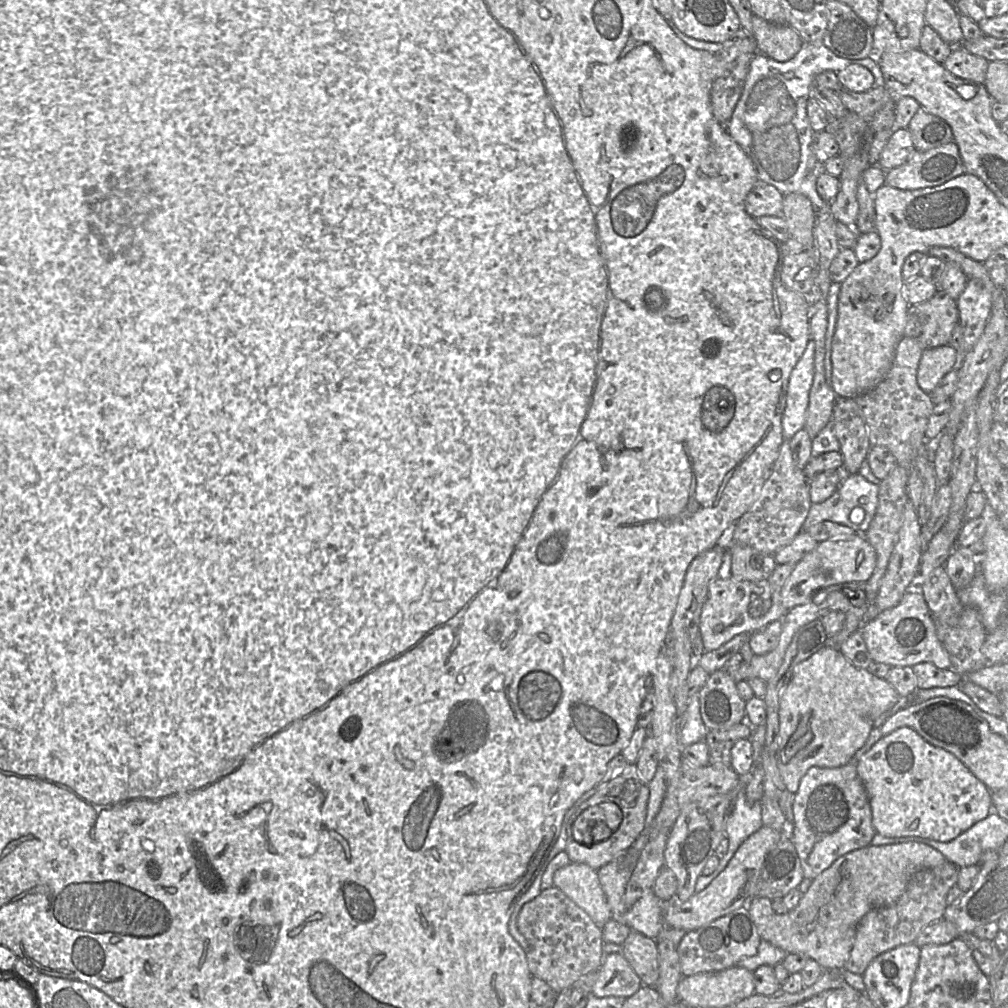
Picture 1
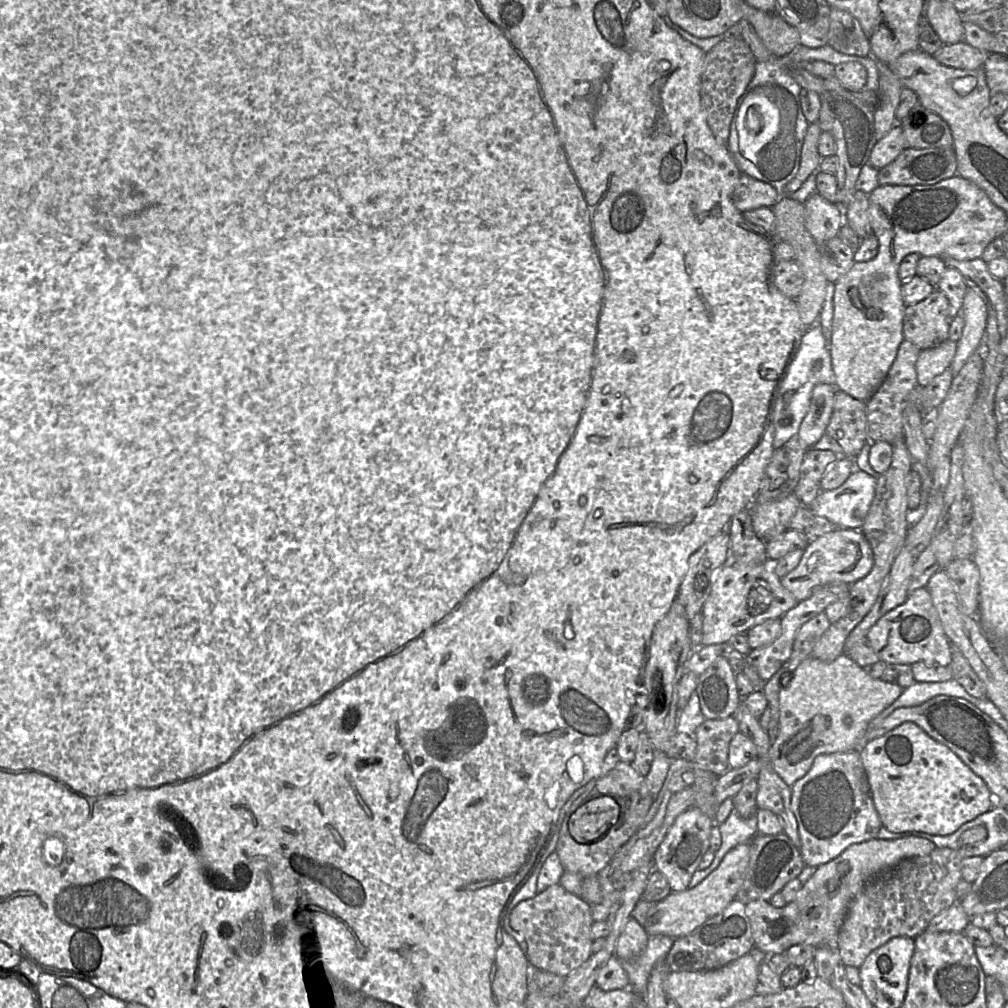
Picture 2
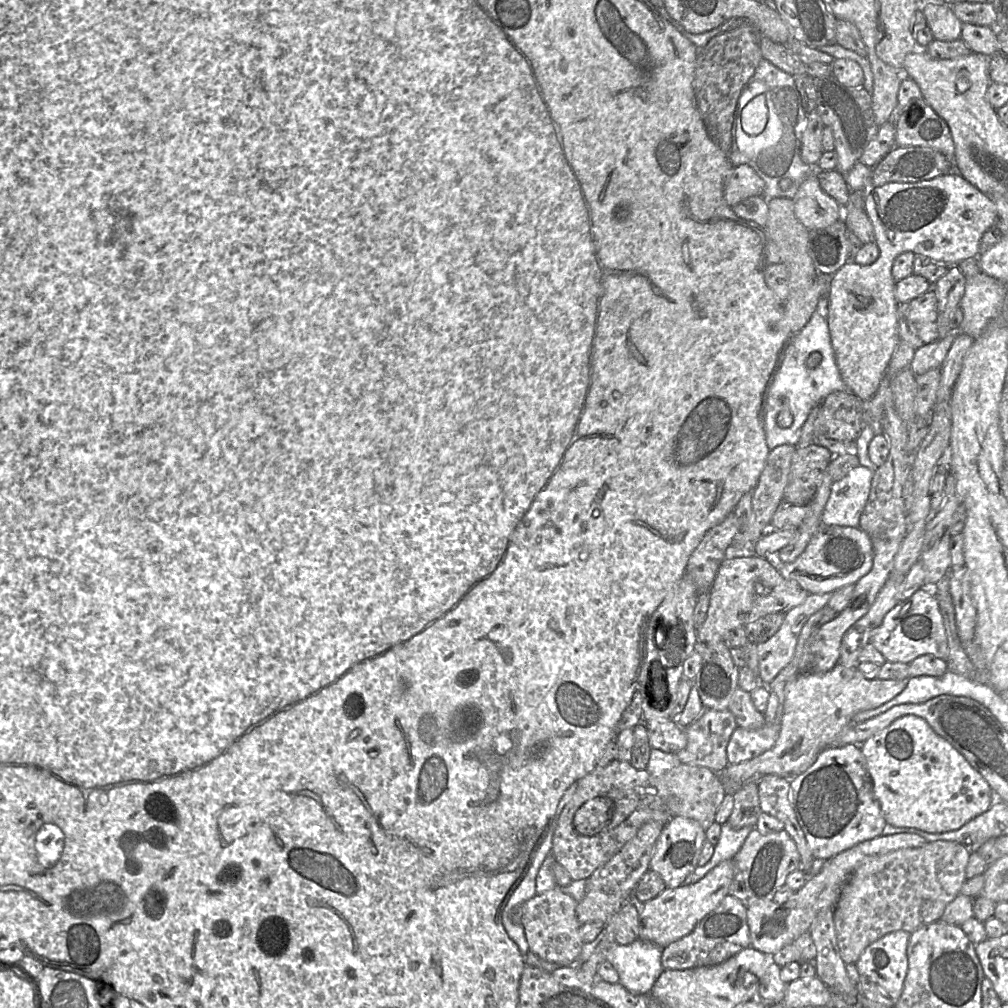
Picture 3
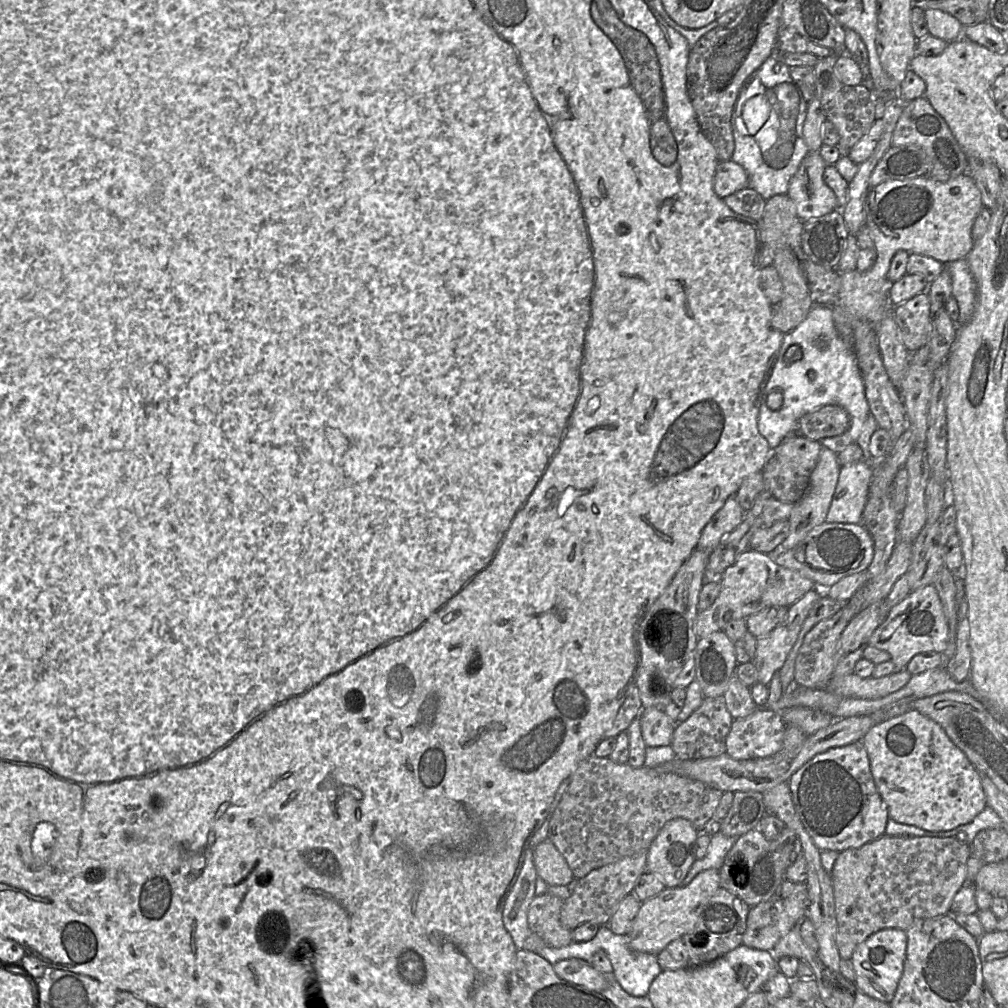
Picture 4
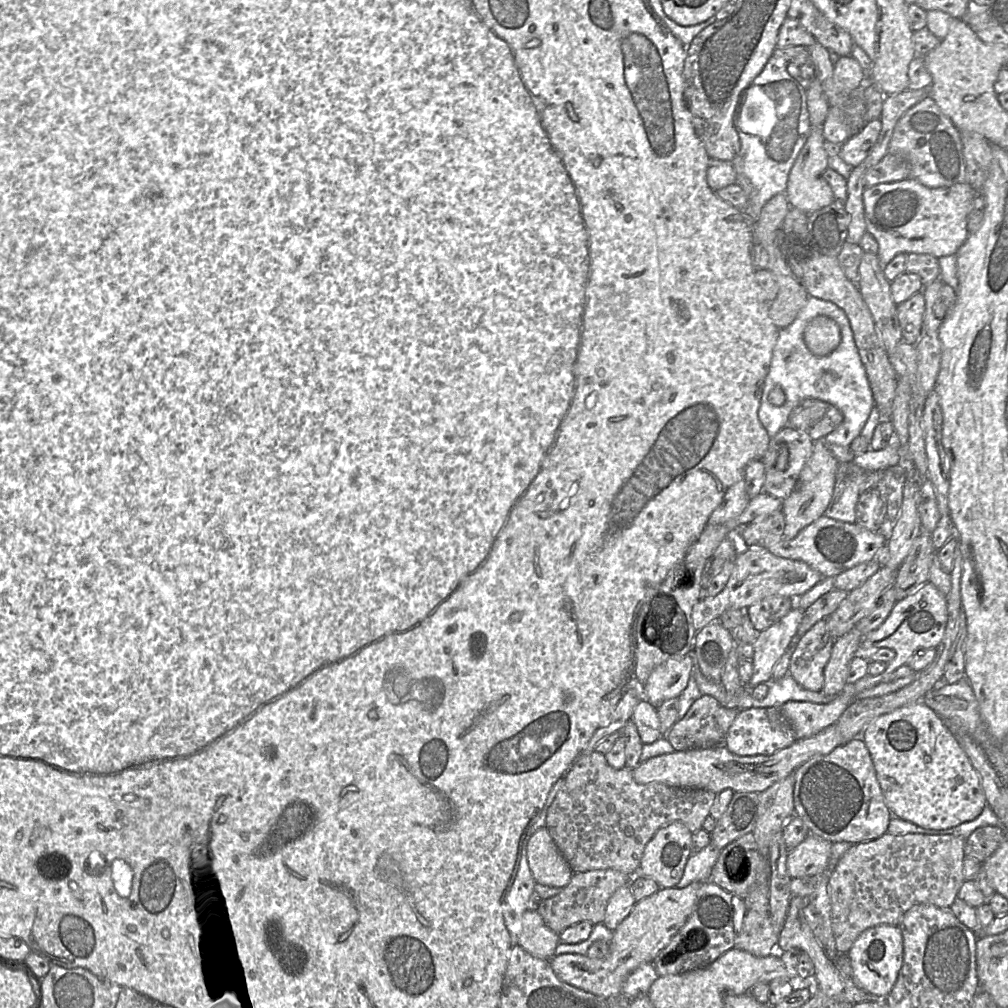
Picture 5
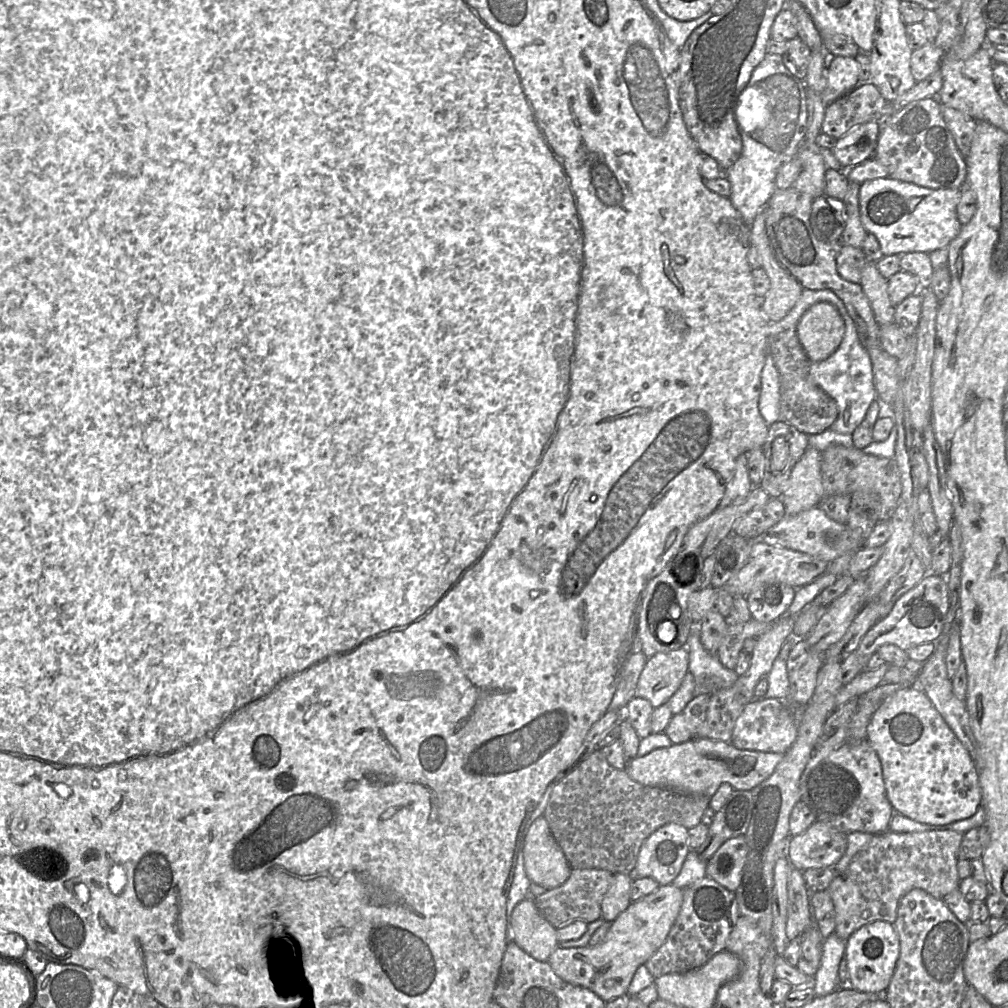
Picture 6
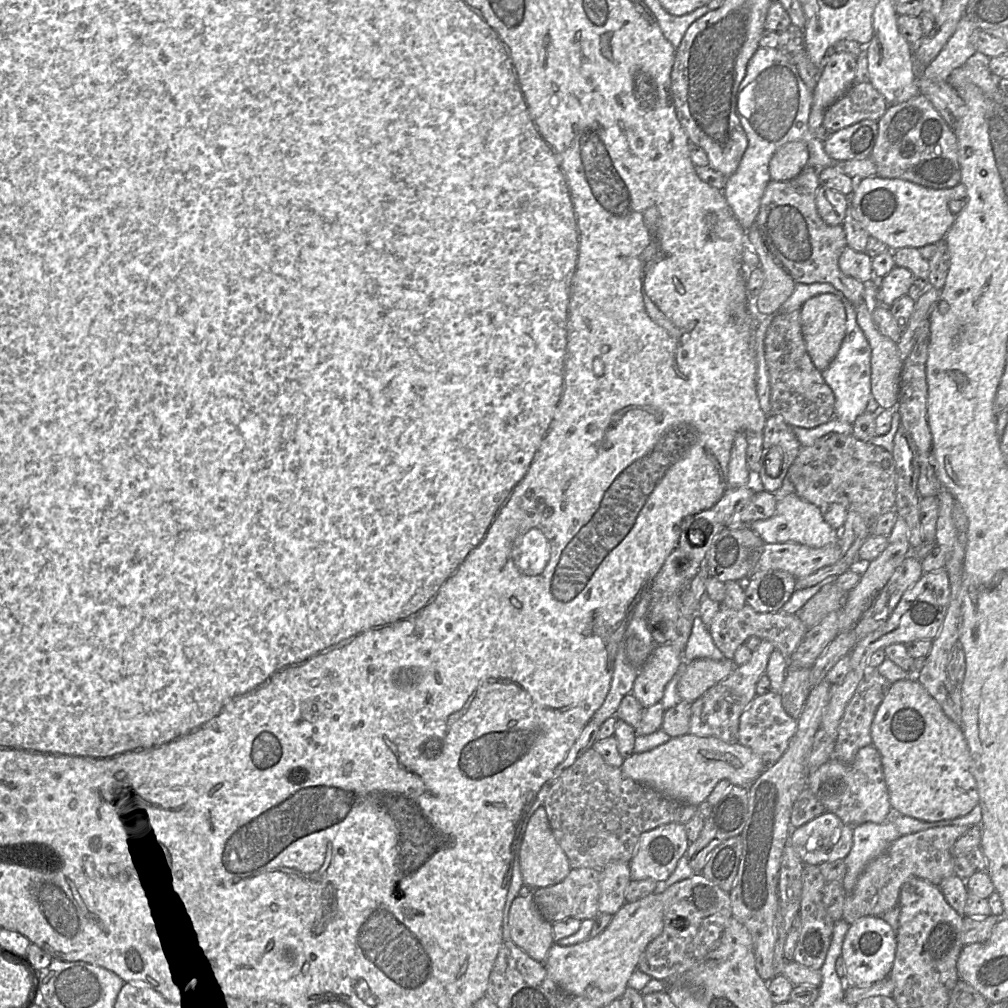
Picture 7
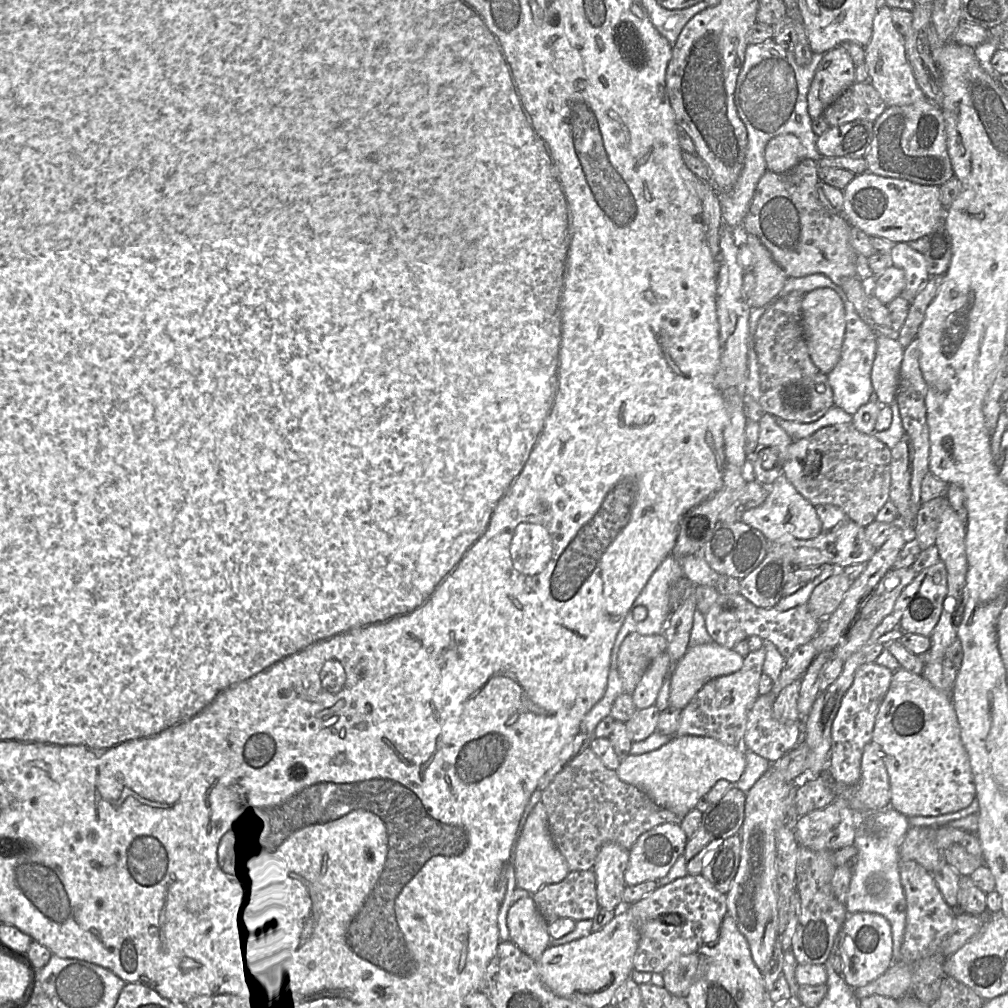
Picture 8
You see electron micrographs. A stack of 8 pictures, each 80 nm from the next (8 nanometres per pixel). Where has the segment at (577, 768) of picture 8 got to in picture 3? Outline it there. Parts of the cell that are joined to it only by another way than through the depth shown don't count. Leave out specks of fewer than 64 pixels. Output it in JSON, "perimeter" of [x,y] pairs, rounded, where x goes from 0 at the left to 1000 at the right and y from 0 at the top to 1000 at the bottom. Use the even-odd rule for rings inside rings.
{"perimeter":[[[609,754],[591,762],[572,774],[571,785],[553,811],[548,833],[548,848],[563,865],[567,873],[584,871],[626,833],[641,816],[662,816],[671,810],[691,814],[700,824],[707,815],[720,783],[712,767],[697,760],[676,756],[656,770],[647,770],[642,764],[630,763],[625,756]],[[588,793],[601,794],[604,813],[596,825],[588,829],[576,828],[569,819],[569,810],[577,800]]]}

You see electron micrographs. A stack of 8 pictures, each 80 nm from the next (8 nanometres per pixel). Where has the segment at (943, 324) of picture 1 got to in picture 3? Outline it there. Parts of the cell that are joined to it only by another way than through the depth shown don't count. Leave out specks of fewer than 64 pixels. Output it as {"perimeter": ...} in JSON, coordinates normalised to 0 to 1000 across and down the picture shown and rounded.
{"perimeter":[[[927,288],[893,301],[890,307],[891,328],[894,338],[907,346],[931,337],[931,299]]]}

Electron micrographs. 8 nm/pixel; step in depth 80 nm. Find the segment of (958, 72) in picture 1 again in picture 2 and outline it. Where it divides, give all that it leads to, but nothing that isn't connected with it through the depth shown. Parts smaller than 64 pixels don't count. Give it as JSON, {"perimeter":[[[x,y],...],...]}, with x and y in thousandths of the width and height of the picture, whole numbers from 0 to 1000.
{"perimeter":[[[955,40],[948,44],[937,44],[926,57],[937,65],[953,69],[968,69],[975,67],[979,54]]]}

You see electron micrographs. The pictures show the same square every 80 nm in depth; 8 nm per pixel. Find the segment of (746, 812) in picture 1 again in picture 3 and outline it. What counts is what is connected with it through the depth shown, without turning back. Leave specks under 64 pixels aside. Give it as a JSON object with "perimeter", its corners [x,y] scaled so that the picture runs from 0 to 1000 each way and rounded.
{"perimeter":[[[721,815],[714,818],[714,831],[708,839],[708,845],[705,852],[699,858],[691,859],[688,865],[680,871],[678,878],[689,876],[714,855],[726,852],[734,843],[741,829],[747,822],[746,819],[728,822]]]}

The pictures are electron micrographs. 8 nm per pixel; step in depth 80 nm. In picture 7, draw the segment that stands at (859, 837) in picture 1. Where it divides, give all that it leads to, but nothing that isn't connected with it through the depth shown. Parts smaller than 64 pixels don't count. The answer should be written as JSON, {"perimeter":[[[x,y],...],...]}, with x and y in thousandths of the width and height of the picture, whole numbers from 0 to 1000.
{"perimeter":[[[865,738],[854,742],[843,758],[835,757],[825,751],[802,769],[801,781],[810,789],[818,806],[828,808],[844,820],[857,816],[874,817],[881,812],[885,812],[886,804],[882,795],[874,751]]]}

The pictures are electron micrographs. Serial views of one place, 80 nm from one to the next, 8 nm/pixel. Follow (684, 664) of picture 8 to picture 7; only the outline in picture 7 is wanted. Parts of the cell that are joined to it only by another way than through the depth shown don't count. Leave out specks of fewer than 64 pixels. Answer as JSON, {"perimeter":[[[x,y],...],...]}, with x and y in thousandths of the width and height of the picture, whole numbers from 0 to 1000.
{"perimeter":[[[693,653],[682,659],[676,671],[672,685],[677,695],[688,697],[703,683],[720,674],[729,664],[727,655],[711,656],[703,653]]]}

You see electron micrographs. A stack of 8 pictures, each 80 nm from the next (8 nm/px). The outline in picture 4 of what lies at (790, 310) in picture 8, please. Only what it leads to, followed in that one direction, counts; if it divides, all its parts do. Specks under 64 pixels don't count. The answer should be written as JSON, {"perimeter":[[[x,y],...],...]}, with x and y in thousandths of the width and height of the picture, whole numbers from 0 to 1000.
{"perimeter":[[[817,402],[797,412],[792,419],[792,429],[800,435],[813,438],[819,434],[838,430],[844,421],[841,409],[831,402]]]}

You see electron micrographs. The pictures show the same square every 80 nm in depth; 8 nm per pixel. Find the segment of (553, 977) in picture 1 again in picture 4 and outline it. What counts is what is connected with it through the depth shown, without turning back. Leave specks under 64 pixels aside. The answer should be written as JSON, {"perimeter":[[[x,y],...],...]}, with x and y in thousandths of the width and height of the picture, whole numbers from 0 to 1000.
{"perimeter":[[[545,886],[531,889],[524,902],[524,919],[545,939],[557,940],[568,935],[566,923],[556,914],[558,892]]]}

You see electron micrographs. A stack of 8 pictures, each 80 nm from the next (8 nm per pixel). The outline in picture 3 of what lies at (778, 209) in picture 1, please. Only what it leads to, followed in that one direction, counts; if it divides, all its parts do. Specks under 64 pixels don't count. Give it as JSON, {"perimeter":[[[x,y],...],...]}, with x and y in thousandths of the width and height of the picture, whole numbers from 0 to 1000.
{"perimeter":[[[743,164],[726,165],[718,184],[718,194],[726,205],[745,194],[756,194],[758,180]]]}

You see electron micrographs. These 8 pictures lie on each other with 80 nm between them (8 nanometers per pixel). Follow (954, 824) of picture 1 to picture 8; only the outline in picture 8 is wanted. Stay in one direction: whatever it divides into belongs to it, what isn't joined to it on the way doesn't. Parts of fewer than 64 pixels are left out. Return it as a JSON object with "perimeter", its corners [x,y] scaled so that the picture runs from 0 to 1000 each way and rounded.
{"perimeter":[[[893,663],[886,667],[883,682],[868,713],[865,735],[871,739],[883,776],[883,801],[901,811],[927,811],[959,802],[968,791],[961,750],[953,735],[952,719],[943,688],[929,684],[914,669]]]}

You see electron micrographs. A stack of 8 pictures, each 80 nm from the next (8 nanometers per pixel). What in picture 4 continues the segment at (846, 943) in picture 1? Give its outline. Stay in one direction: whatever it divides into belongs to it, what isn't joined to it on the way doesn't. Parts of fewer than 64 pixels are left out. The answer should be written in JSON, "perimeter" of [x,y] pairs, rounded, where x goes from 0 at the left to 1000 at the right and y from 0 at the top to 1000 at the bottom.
{"perimeter":[[[802,884],[786,887],[782,890],[774,890],[769,886],[763,893],[754,895],[744,900],[740,914],[740,923],[736,929],[736,938],[767,944],[771,935],[779,929],[789,918],[801,909],[803,899]]]}

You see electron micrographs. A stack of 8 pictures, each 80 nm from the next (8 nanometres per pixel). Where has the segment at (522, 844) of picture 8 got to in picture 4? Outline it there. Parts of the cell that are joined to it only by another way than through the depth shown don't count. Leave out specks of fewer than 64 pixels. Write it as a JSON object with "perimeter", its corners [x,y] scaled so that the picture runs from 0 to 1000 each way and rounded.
{"perimeter":[[[545,831],[531,840],[529,849],[533,868],[545,879],[563,878],[569,872],[561,851]]]}

